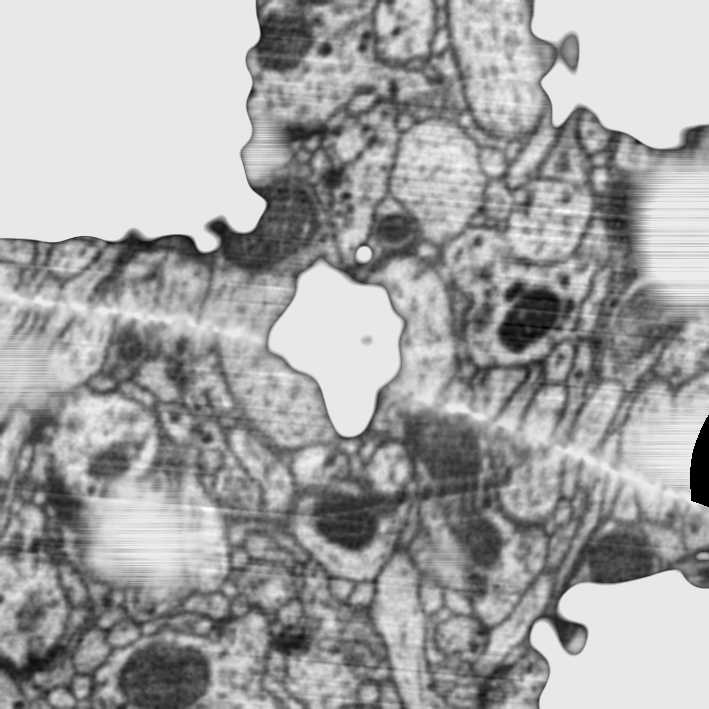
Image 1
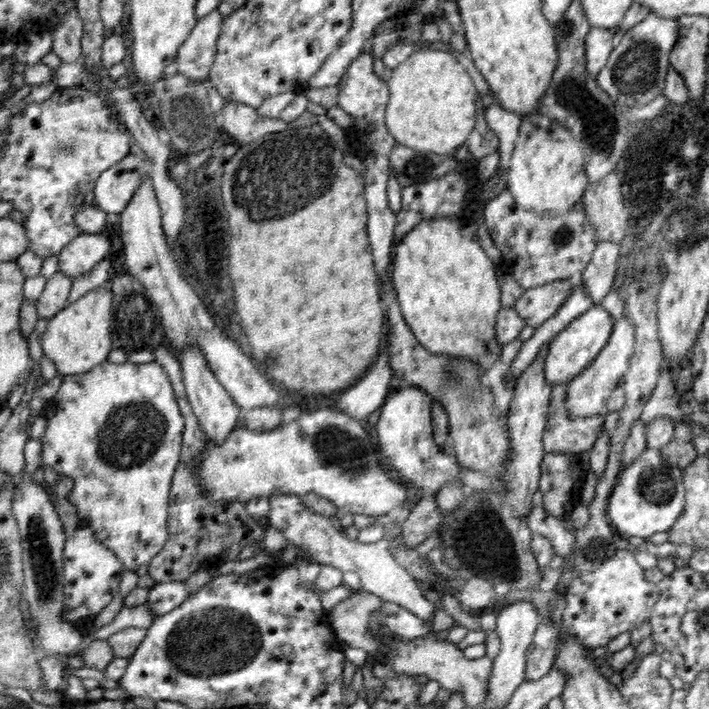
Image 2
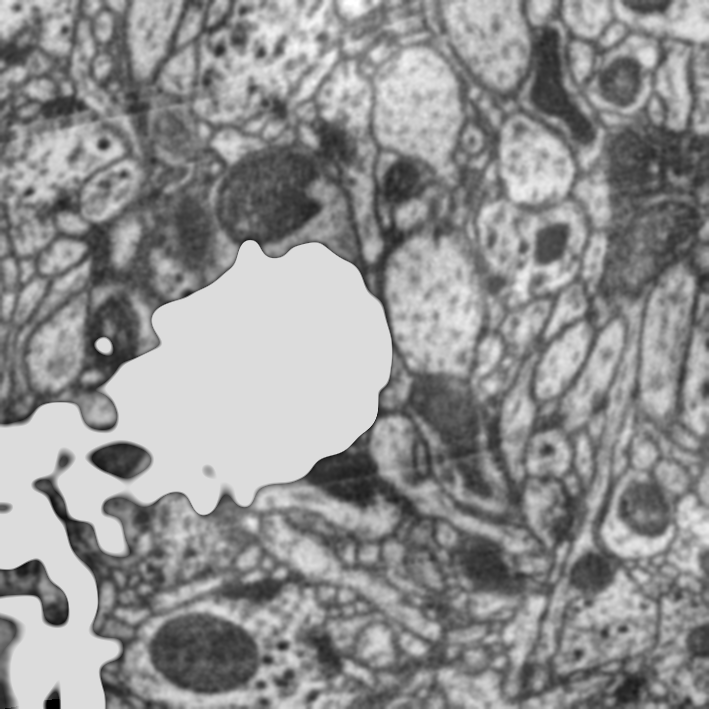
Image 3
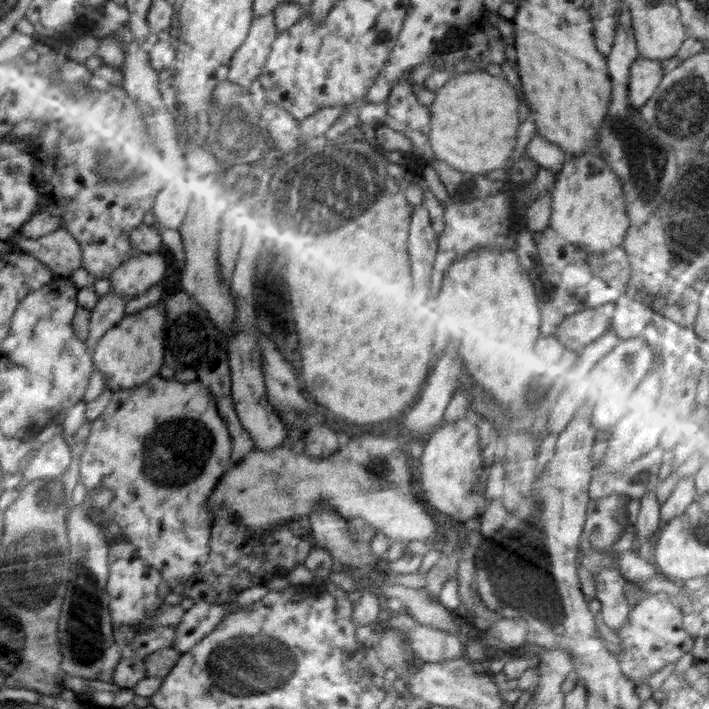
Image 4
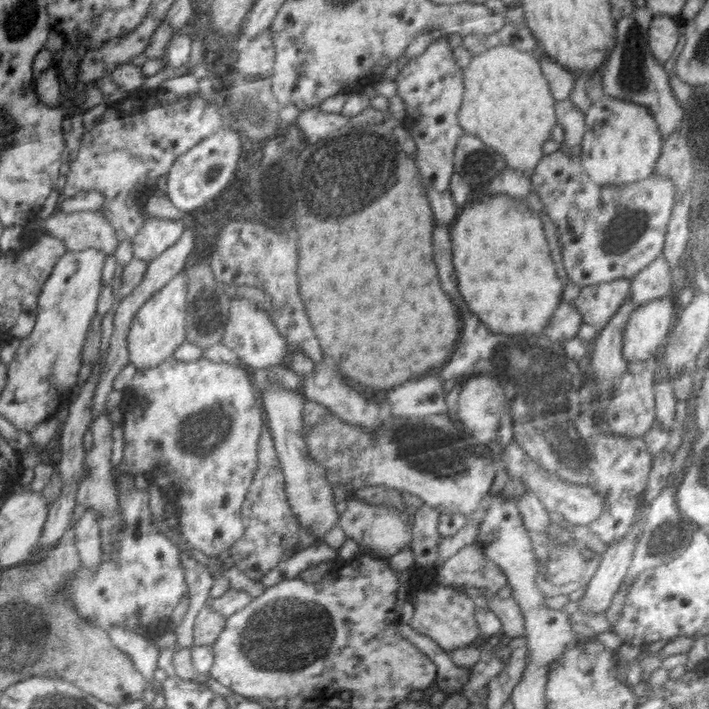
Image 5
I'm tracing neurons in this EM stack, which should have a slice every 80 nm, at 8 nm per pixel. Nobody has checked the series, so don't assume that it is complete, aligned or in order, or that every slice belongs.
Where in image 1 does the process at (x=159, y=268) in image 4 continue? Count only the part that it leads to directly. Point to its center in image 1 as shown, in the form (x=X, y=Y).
(x=69, y=258)

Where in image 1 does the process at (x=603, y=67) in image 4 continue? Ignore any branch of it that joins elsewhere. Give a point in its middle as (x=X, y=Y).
(x=492, y=26)

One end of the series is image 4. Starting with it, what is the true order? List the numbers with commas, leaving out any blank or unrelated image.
4, 2, 3, 5, 1

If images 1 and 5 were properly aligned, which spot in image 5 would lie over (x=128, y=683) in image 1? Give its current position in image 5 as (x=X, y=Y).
(x=252, y=646)

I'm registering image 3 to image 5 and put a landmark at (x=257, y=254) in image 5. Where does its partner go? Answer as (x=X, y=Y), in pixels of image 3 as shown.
(x=170, y=274)

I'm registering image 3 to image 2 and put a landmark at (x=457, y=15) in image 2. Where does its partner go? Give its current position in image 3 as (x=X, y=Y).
(x=437, y=6)

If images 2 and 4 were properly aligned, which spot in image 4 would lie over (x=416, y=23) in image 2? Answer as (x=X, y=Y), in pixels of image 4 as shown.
(x=466, y=45)

